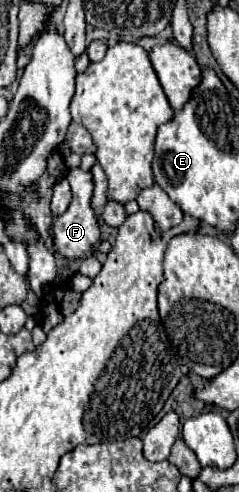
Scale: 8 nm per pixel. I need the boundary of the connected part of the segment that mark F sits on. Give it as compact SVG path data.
M72 168L66 178L72 186L72 202L70 202L68 210L64 214L60 214L54 222L54 250L66 262L72 262L72 260L88 258L92 254L92 246L100 242L100 222L92 208L92 192L94 192L92 174L82 172L80 168Z

